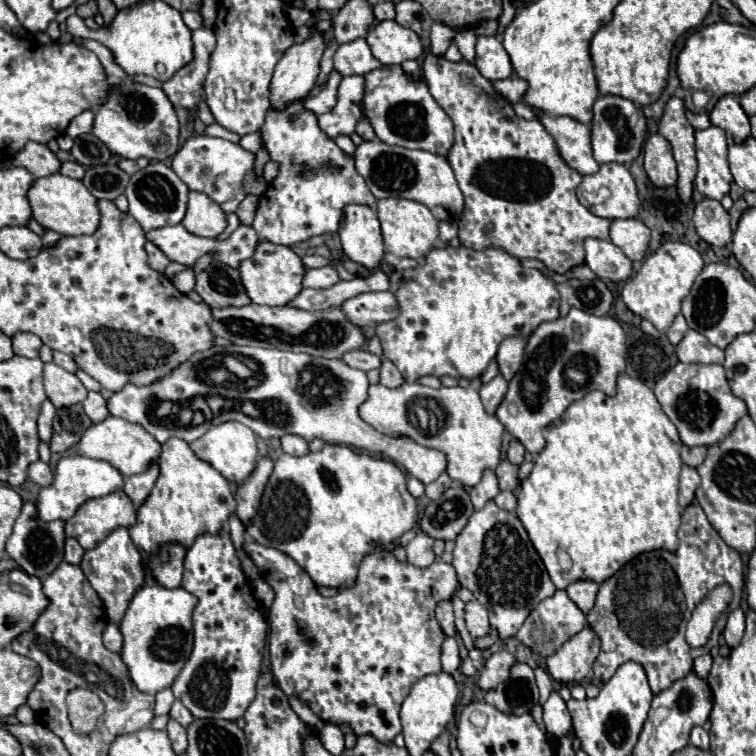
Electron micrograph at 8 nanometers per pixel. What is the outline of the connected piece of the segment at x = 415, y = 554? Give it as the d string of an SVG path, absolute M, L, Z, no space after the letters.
M422 531L416 533L416 537L408 543L406 553L408 553L408 563L416 565L416 567L428 567L434 563L436 555L432 551L432 537L424 535Z

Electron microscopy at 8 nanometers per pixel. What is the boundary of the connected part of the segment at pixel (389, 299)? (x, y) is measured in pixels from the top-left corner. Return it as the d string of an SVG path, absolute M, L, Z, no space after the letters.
M390 291L360 293L344 301L342 311L356 327L376 327L398 315L398 303Z

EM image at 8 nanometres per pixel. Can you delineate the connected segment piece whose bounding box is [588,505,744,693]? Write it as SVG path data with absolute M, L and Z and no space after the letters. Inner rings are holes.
M688 505L684 509L678 539L680 545L674 553L662 549L642 553L628 561L616 575L600 583L596 605L588 613L588 625L598 633L602 641L600 655L594 661L594 677L598 681L606 683L622 663L638 661L646 669L650 689L660 693L676 679L684 677L692 669L692 663L698 655L710 653L710 649L718 645L718 635L726 625L728 611L736 609L742 599L742 557L718 537L700 505ZM690 547L698 547L704 553L694 553ZM724 583L732 585L734 597L728 609L716 621L710 641L700 649L692 649L684 637L686 623L690 621L692 611L706 599L706 595Z

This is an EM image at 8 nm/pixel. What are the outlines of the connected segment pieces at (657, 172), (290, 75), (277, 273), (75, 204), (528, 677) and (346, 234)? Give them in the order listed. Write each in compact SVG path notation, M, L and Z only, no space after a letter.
M660 133L650 135L644 143L644 169L656 187L672 187L678 181L672 147Z
M312 19L310 37L300 45L292 45L276 65L276 71L274 71L274 77L272 77L272 83L270 83L270 101L272 101L272 107L276 107L276 109L286 107L286 103L290 103L294 99L306 97L308 91L316 83L316 77L318 77L318 71L320 71L320 57L326 49L324 31L318 31L316 23L318 21Z
M260 241L254 255L250 259L244 259L244 263L240 263L240 277L246 295L252 299L252 303L258 305L286 305L290 299L294 299L300 293L302 275L304 275L304 265L300 257L290 247L274 245L268 241Z
M60 173L38 177L28 189L28 201L32 207L32 217L44 229L52 229L60 235L90 235L100 225L100 211L96 207L96 199L78 179Z
M516 661L510 669L510 677L488 691L484 695L484 701L494 705L496 709L504 713L514 713L522 715L532 709L534 703L538 703L538 687L536 687L536 677L534 671L528 663Z
M348 205L340 221L338 235L344 255L368 269L374 269L384 257L384 239L376 209L370 205Z

